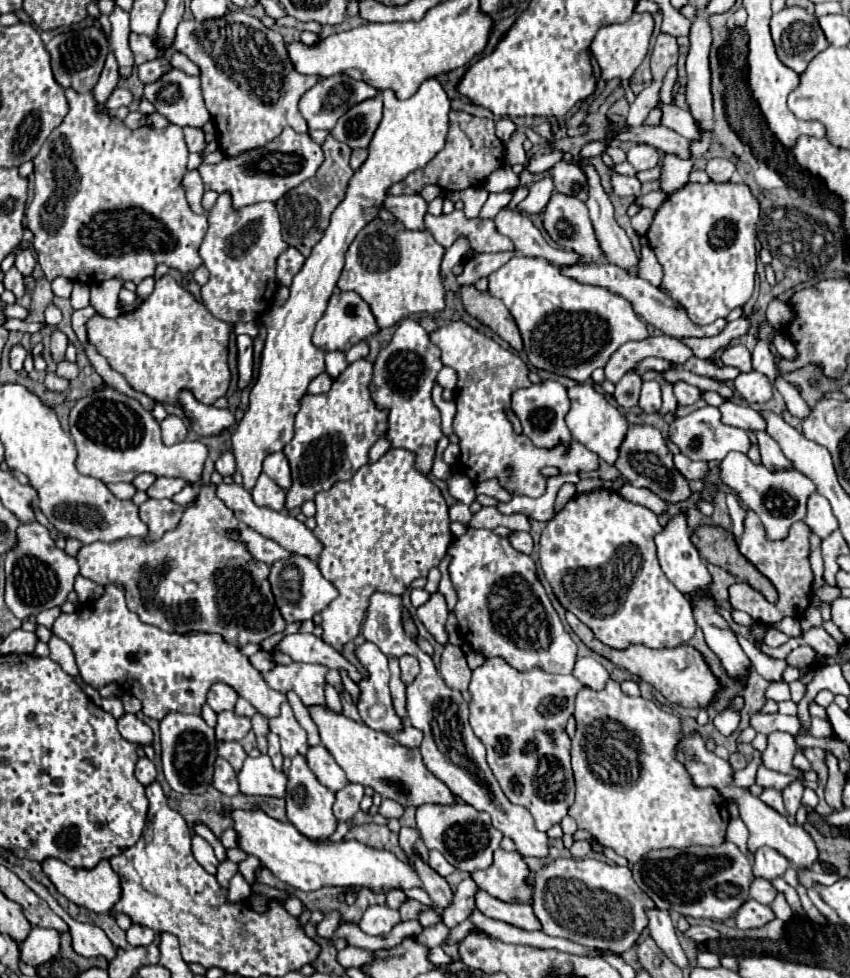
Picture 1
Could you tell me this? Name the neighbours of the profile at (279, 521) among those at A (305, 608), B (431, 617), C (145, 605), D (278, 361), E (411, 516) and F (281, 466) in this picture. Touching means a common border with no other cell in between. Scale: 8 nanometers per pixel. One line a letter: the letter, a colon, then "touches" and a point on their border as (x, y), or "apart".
A: touches (305, 556)
B: apart
C: touches (227, 505)
D: touches (245, 488)
E: touches (320, 541)
F: apart

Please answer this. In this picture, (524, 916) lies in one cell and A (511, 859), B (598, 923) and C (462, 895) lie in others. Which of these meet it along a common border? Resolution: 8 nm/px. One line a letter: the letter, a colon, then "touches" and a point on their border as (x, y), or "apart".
A: touches (502, 900)
B: touches (536, 916)
C: touches (474, 899)

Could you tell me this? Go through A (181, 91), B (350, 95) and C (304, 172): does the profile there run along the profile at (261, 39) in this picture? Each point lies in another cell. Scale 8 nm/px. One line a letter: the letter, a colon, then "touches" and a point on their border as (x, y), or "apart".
A: touches (203, 98)
B: touches (299, 101)
C: touches (268, 142)

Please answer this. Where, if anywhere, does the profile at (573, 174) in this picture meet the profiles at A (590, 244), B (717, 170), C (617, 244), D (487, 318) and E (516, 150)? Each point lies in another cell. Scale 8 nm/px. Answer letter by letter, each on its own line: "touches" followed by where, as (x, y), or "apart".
A: touches (570, 195)
B: apart
C: touches (587, 182)
D: apart
E: apart

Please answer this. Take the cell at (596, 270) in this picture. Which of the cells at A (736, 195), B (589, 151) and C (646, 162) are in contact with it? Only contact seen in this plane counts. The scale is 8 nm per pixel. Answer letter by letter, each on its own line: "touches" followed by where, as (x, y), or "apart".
A: touches (687, 313)
B: apart
C: apart

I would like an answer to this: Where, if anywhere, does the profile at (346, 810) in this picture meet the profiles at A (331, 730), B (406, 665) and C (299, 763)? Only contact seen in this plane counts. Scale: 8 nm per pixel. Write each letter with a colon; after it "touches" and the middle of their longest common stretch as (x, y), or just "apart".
A: touches (358, 782)
B: apart
C: touches (332, 810)

